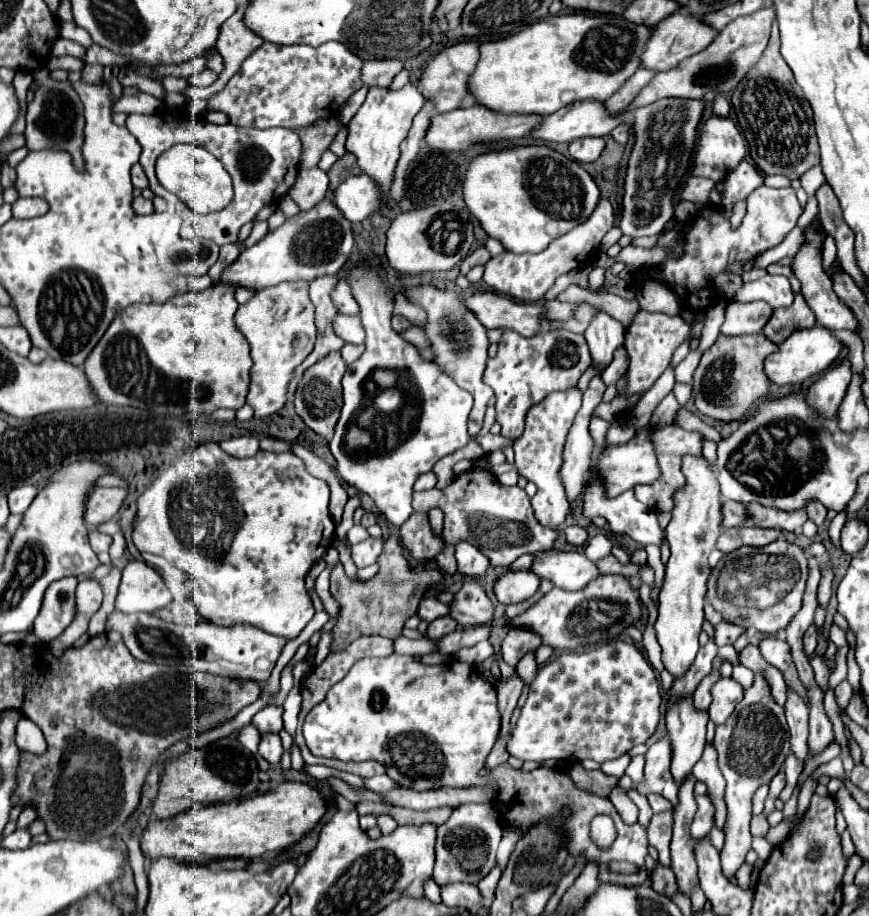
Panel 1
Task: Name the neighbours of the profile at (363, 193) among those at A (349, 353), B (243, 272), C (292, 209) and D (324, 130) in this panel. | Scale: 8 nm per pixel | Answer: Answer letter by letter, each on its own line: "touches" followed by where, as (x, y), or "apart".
A: apart
B: touches (341, 211)
C: apart
D: apart

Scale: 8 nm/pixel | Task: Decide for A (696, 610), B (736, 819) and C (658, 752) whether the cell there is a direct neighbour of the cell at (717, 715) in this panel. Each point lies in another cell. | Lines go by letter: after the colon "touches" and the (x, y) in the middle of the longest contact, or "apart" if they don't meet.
A: apart
B: touches (733, 709)
C: apart

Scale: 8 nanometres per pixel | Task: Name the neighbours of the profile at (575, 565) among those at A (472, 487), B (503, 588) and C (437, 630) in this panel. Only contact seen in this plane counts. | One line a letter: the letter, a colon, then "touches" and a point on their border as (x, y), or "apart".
A: touches (541, 550)
B: touches (535, 574)
C: apart

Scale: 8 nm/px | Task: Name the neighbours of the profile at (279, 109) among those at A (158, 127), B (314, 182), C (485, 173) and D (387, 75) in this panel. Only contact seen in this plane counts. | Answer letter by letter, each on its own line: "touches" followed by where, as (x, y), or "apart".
A: touches (262, 129)
B: apart
C: apart
D: touches (359, 74)

